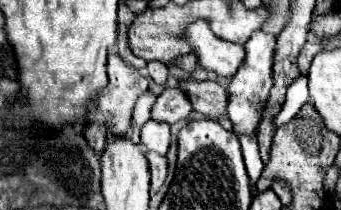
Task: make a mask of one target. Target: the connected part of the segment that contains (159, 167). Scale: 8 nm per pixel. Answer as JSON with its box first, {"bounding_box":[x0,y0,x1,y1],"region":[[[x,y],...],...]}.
{"bounding_box":[145,152,167,194],"region":[[[147,152],[145,154],[149,160],[149,168],[151,168],[151,194],[159,192],[159,188],[163,186],[165,178],[167,178],[167,158],[159,156],[155,152]]]}

